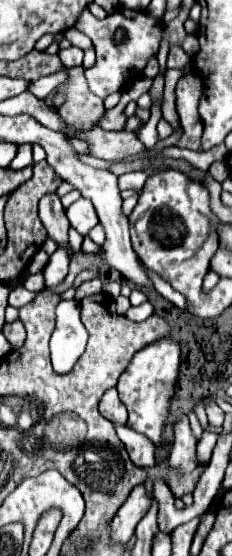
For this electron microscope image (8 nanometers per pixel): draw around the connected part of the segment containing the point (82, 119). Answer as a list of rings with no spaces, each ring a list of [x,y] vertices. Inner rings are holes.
[[[70,67],[66,69],[66,73],[68,73],[66,79],[68,89],[64,103],[58,107],[58,115],[68,125],[66,135],[78,139],[80,131],[90,131],[98,127],[98,121],[102,119],[106,109],[104,99],[100,99],[88,89],[82,67]]]

